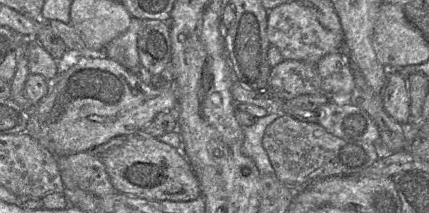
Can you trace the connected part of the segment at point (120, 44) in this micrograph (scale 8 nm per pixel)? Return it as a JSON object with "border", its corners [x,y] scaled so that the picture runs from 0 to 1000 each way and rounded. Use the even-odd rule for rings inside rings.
{"border":[[[308,80],[298,136],[242,225],[247,268],[273,286],[315,352],[326,310],[319,197],[331,131],[331,94]]]}

